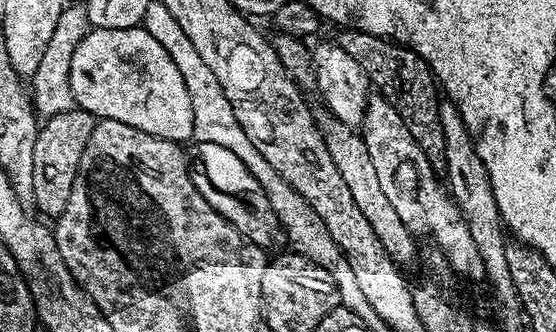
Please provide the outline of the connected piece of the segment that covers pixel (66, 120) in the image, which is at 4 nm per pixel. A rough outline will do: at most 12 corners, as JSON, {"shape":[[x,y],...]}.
{"shape":[[74,106],[39,125],[31,203],[66,210],[97,117]]}

